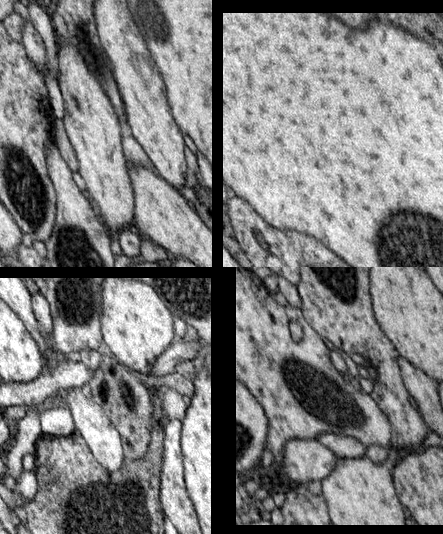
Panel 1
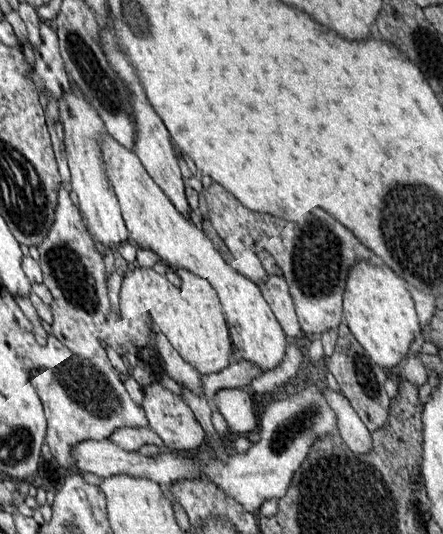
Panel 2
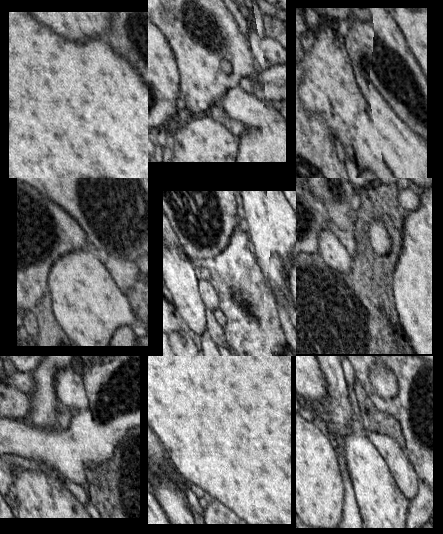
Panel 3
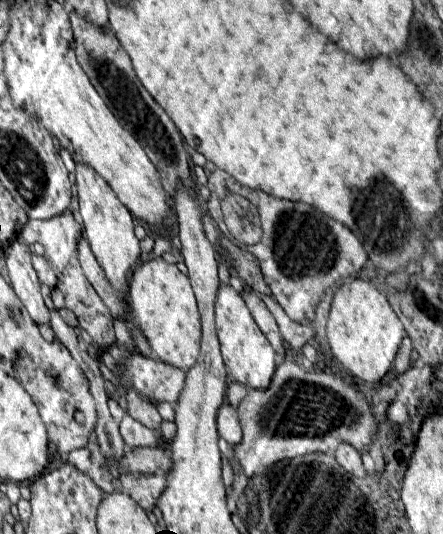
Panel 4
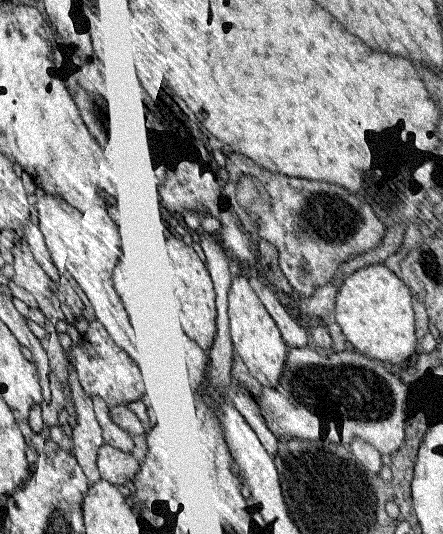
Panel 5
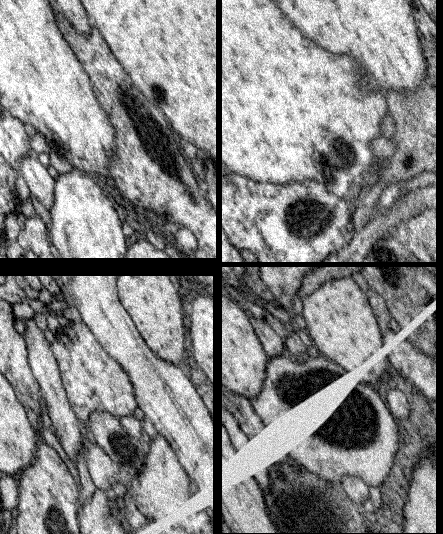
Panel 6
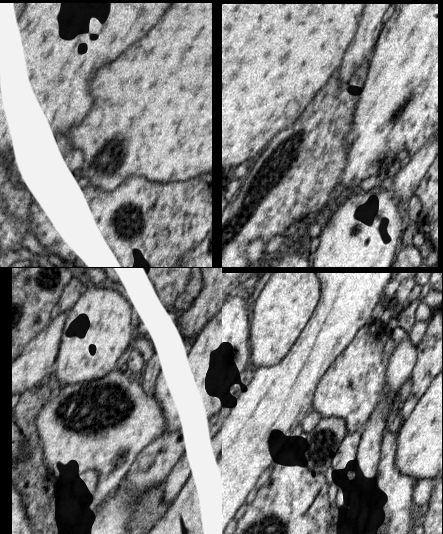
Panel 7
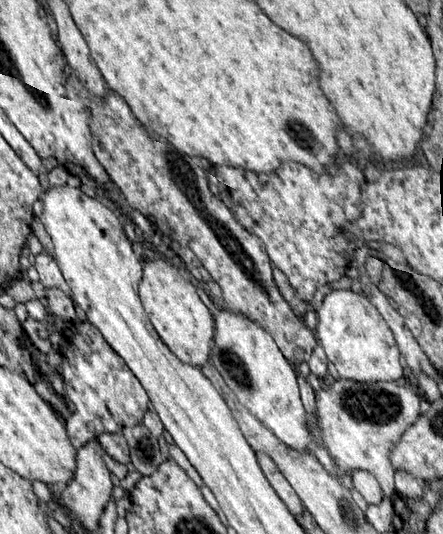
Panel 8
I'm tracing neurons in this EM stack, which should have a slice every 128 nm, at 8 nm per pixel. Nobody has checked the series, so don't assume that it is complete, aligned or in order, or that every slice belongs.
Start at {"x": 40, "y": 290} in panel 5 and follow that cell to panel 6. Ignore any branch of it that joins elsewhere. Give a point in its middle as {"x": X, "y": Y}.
{"x": 33, "y": 238}

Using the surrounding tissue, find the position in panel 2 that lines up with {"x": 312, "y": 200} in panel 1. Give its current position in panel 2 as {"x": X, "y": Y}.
{"x": 299, "y": 196}

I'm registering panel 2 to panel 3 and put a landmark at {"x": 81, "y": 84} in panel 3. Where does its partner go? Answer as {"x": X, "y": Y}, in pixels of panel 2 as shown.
{"x": 357, "y": 96}

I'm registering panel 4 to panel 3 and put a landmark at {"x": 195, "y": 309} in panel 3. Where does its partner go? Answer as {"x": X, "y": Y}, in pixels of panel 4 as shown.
{"x": 31, "y": 281}

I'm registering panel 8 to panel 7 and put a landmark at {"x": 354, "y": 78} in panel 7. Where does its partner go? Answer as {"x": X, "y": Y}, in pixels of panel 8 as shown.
{"x": 84, "y": 73}

